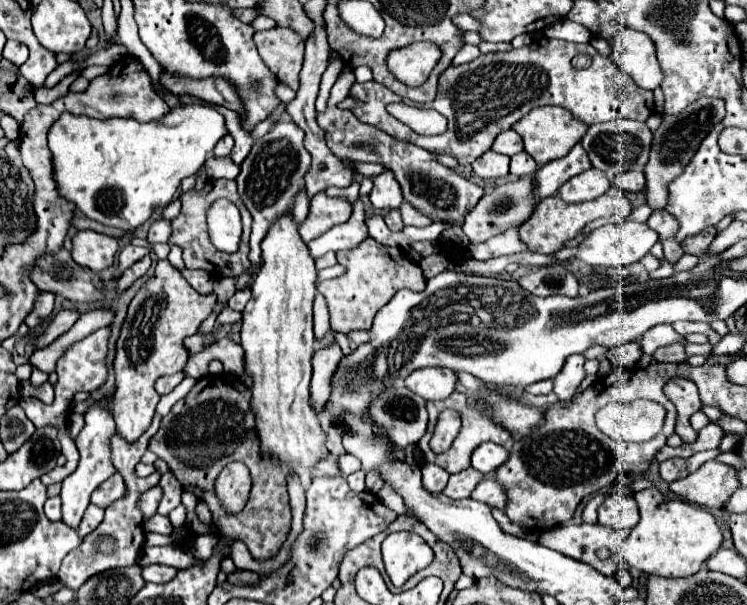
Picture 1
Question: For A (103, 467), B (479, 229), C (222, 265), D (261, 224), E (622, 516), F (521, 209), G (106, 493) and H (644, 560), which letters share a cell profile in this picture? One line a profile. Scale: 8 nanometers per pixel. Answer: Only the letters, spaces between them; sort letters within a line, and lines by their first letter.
A
B F
C
D
E
G
H

